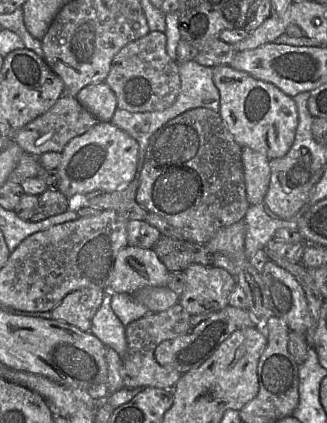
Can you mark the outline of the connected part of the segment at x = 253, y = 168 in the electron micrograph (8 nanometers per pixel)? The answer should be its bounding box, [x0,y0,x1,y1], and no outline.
[241,147,270,204]

